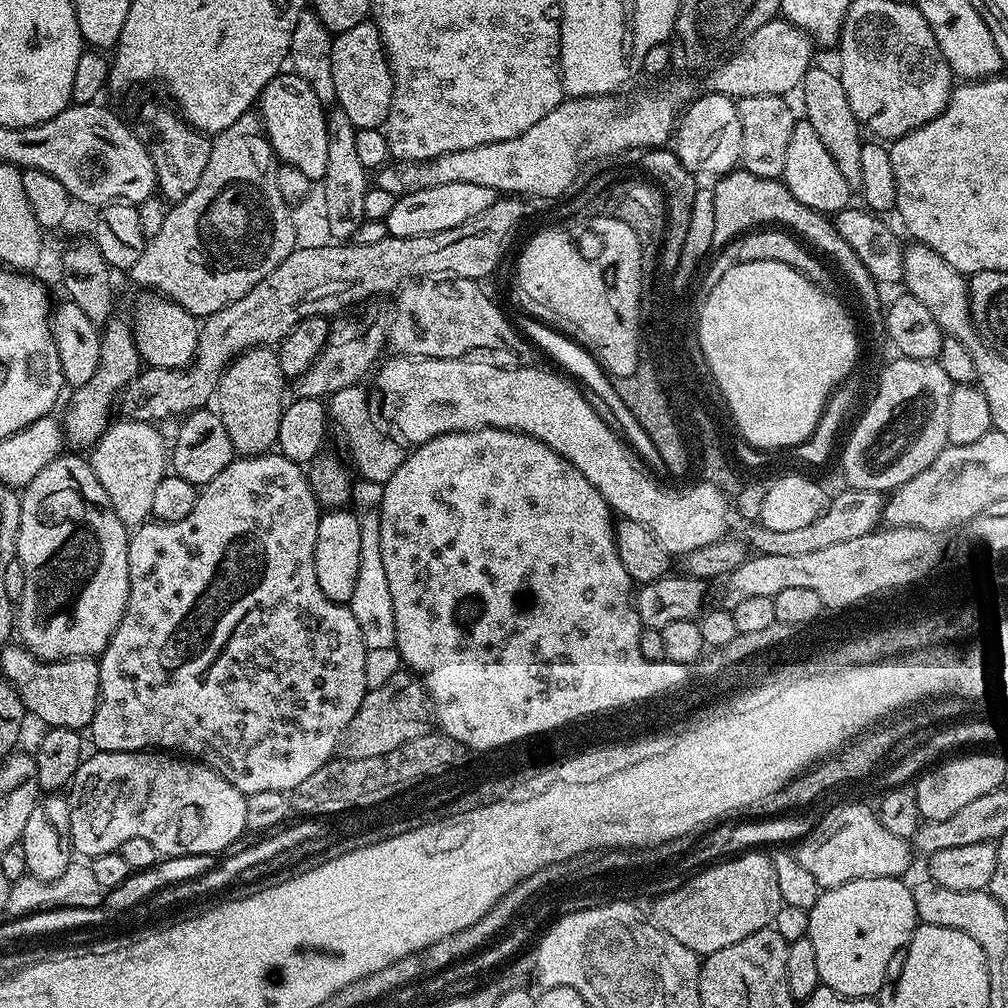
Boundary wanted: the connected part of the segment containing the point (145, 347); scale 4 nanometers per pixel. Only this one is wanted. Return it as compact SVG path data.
M140 294L130 315L132 337L141 361L150 368L187 368L196 356L198 346L197 317L189 314L187 308L175 304L167 296Z

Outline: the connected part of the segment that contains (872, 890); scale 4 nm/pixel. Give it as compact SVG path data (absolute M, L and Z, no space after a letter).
M858 878L854 882L846 882L842 886L823 889L808 911L808 932L806 939L814 946L814 955L818 962L818 978L823 987L834 990L843 996L875 997L885 987L888 967L892 959L901 950L907 949L912 941L914 930L918 926L914 910L914 894L903 879L890 878Z

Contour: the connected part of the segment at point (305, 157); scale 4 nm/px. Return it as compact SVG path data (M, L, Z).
M291 70L281 71L280 75L275 76L268 85L260 91L258 101L258 115L264 124L264 133L268 135L268 141L273 153L281 165L296 167L306 174L312 182L323 181L326 174L326 146L328 145L328 117L325 105L320 103L319 98L310 90L302 78L298 78Z

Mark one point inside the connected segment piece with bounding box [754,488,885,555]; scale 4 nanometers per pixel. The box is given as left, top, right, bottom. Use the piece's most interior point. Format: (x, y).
(853, 512)

